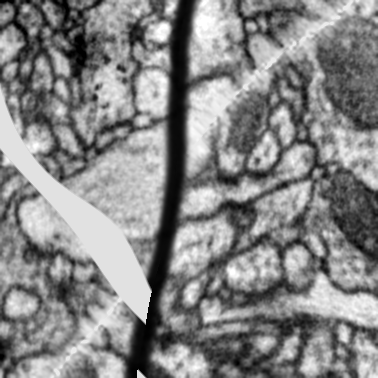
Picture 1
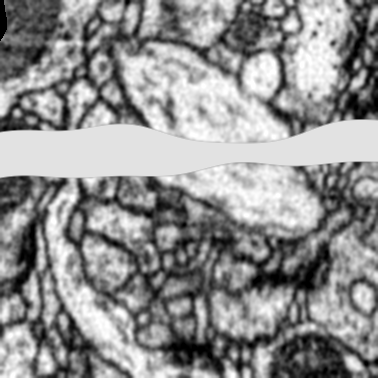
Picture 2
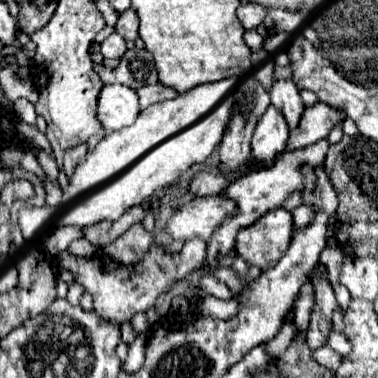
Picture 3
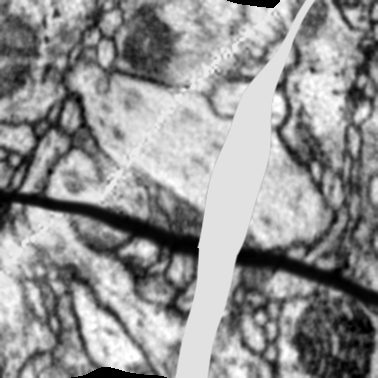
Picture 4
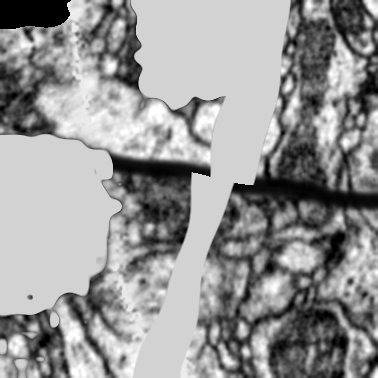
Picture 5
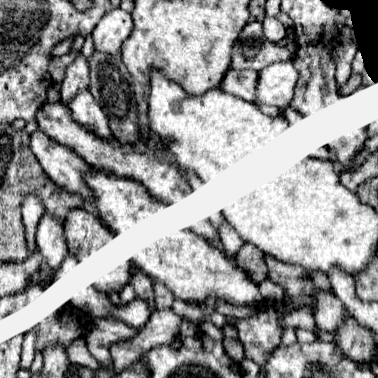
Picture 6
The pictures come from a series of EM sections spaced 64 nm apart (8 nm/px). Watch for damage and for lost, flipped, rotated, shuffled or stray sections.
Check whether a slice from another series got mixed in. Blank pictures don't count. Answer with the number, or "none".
none

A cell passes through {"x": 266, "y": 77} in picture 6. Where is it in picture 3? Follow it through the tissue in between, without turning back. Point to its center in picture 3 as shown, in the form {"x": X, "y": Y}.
{"x": 116, "y": 105}

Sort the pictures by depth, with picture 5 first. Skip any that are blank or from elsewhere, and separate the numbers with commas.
5, 4, 2, 3, 1, 6

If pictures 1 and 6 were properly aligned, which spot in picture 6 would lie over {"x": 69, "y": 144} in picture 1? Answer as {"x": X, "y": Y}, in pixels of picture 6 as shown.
{"x": 353, "y": 162}

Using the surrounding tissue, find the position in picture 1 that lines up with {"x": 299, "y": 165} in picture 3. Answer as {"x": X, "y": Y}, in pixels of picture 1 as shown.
{"x": 286, "y": 197}

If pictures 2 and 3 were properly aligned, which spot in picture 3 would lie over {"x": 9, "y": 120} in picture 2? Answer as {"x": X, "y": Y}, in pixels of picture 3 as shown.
{"x": 362, "y": 134}

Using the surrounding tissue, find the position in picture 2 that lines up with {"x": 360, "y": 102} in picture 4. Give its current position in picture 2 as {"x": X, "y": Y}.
{"x": 353, "y": 74}

